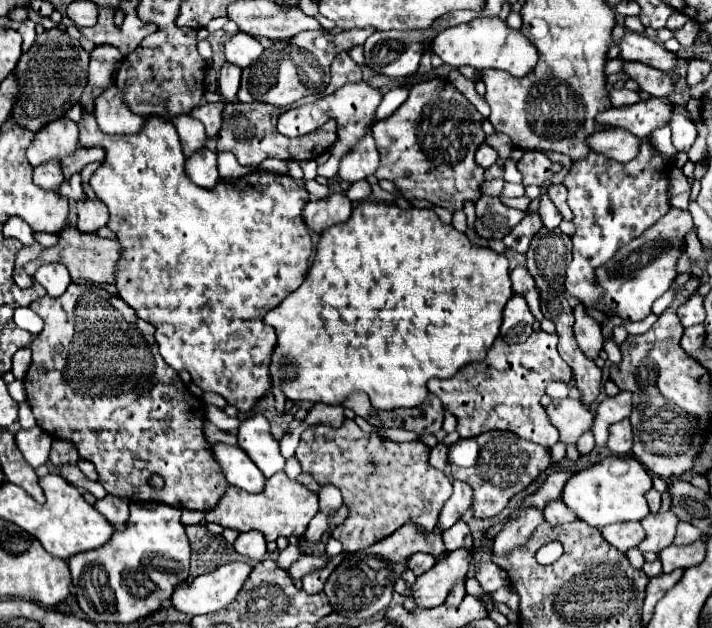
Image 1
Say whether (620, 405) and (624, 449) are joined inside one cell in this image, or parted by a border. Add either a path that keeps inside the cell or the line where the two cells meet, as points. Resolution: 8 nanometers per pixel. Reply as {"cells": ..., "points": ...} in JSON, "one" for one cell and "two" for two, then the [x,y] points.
{"cells":"two","points":[[606,450],[607,440],[609,437],[609,428],[611,428],[611,426],[614,423],[622,421],[622,419],[628,418]]}

